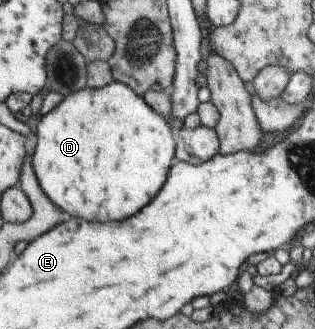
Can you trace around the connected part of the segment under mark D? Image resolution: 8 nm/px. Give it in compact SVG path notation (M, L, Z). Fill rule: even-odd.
M116 80L112 84L108 84L108 86L104 86L104 88L92 88L89 86L86 90L70 94L68 98L63 99L59 105L45 116L35 118L34 122L37 127L38 144L33 153L33 166L41 186L52 199L52 202L56 203L56 206L59 206L68 214L82 216L82 218L88 218L88 220L106 222L106 220L122 220L122 218L128 218L132 214L138 214L164 188L164 183L171 173L172 160L174 160L174 157L176 158L177 131L171 126L168 119L164 118L164 115L160 114L155 107L150 106L143 95L136 94L136 91L132 90L131 86L126 86L126 84Z

